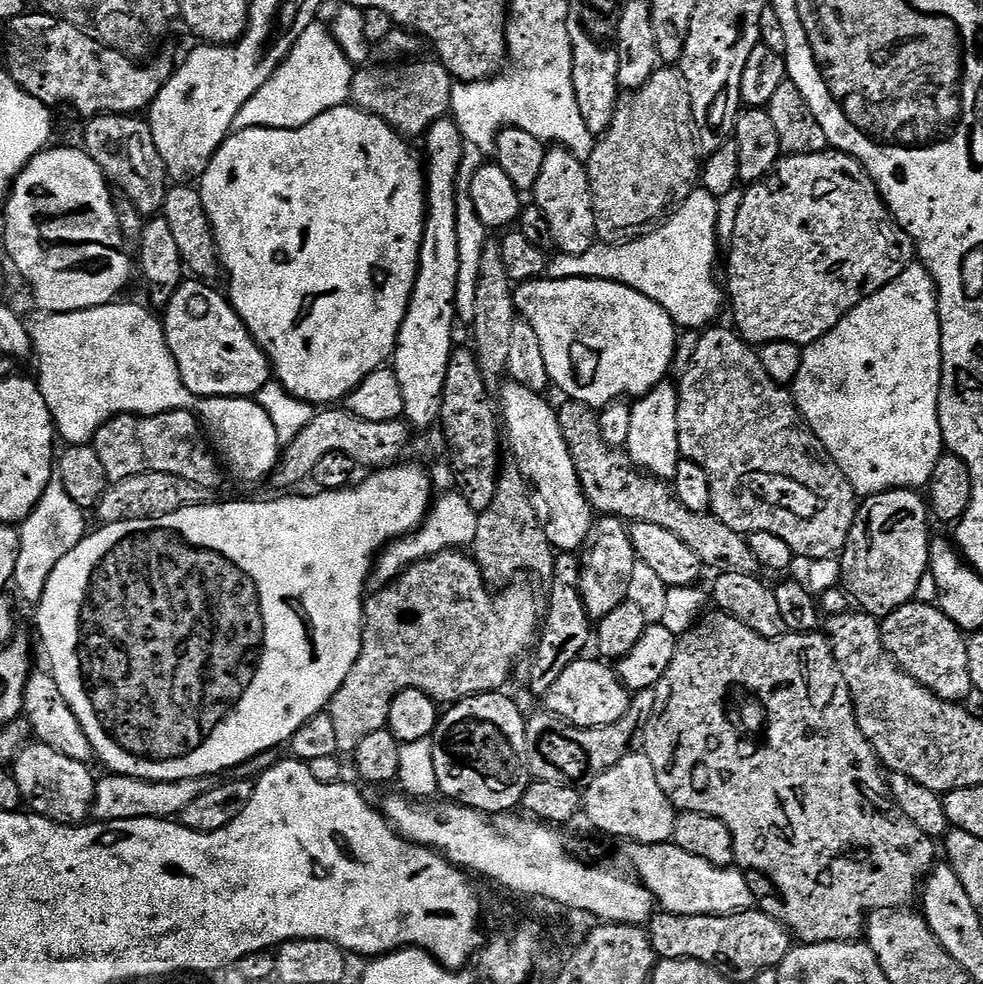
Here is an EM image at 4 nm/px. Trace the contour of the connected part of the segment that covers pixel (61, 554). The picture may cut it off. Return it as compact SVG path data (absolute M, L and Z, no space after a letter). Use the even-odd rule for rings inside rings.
M60 479L51 480L42 496L38 498L32 513L18 528L20 549L17 566L12 575L12 584L14 592L16 588L17 597L20 595L26 603L32 604L31 606L39 605L54 566L58 566L58 562L62 562L62 558L66 558L66 554L70 554L70 550L74 550L74 546L78 546L78 542L84 540L86 535L84 516L86 516L85 509L78 507L74 498L70 498L70 494L62 490Z

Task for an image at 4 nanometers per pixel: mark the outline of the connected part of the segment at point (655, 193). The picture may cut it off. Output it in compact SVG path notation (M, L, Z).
M672 66L657 67L644 86L627 93L617 103L607 132L593 143L592 152L587 158L597 241L615 246L623 244L625 240L635 240L679 208L698 184L702 164L699 159L696 161L696 156L698 141L692 126L692 107L684 74Z

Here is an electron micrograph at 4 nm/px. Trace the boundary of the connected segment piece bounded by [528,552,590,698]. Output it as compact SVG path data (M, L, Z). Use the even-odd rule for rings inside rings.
M562 552L557 555L554 562L554 570L552 571L552 579L547 588L548 613L545 616L543 613L542 627L539 629L538 639L534 644L536 653L533 654L532 665L528 668L528 688L534 695L540 696L540 698L547 697L550 686L554 686L554 682L558 682L562 670L566 670L566 666L570 666L574 661L581 659L585 655L584 647L587 644L589 647L590 644L590 621L584 609L582 594L580 593L580 560L577 553Z

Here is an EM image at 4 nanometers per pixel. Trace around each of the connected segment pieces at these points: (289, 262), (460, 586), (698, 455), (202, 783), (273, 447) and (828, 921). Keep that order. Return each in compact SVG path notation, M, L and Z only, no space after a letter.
M351 103L340 104L318 114L318 118L306 122L306 126L233 131L212 155L212 160L199 177L200 201L204 203L208 223L212 226L212 237L216 239L218 264L223 271L224 268L228 271L227 299L267 356L278 383L294 398L313 406L332 406L343 401L371 372L383 369L393 359L396 339L414 290L426 211L426 172L421 157L416 157L408 149L408 144L405 137L374 114L364 112Z
M449 550L412 564L392 583L377 587L377 592L364 601L364 629L358 658L326 709L333 720L338 753L350 754L366 734L385 728L390 702L402 690L422 690L422 694L441 705L451 706L468 696L503 689L516 659L527 646L529 649L538 632L536 596L522 585L513 582L494 594L484 583L480 567L471 555Z
M709 327L701 335L705 336L697 342L696 349L693 350L692 357L688 360L688 369L685 370L684 377L678 380L678 446L680 447L680 455L685 460L698 462L698 466L702 466L702 470L706 470L710 480L711 515L726 522L726 526L730 526L730 530L741 534L765 532L766 534L774 534L774 538L782 538L782 542L786 542L786 546L790 546L793 557L805 556L805 561L808 562L835 557L848 541L850 526L856 517L858 497L852 489L852 483L845 478L840 467L825 452L820 444L820 439L805 424L804 417L800 415L791 391L772 381L770 374L766 374L766 370L762 370L759 355L745 344L731 327L728 327L729 329L716 327Z
M104 774L104 777L101 775L96 782L95 799L92 802L91 815L102 824L105 824L106 822L133 820L134 818L170 820L179 817L180 812L186 810L186 806L190 806L190 802L194 802L194 798L198 798L198 794L205 792L209 786L210 784L207 779L158 782L157 780L139 780L138 778L130 778L129 776Z
M234 396L200 398L195 401L194 412L219 459L226 468L228 463L229 470L242 483L256 484L259 480L267 481L271 477L282 445L278 438L278 430L274 430L274 422L270 422L270 416L255 399Z
M716 610L713 613L713 616L705 615L686 635L677 639L674 662L670 662L670 670L666 670L662 681L663 687L668 687L668 693L664 696L664 709L660 717L652 724L646 747L658 786L662 786L662 794L666 794L666 798L670 798L672 805L680 812L710 814L710 818L718 818L726 824L734 842L735 863L741 869L753 868L761 872L776 887L780 895L780 909L775 909L774 915L799 943L859 941L866 928L866 914L904 910L915 896L917 899L922 881L934 867L932 859L936 852L938 856L937 845L936 848L932 845L935 844L933 837L918 830L918 826L909 824L906 814L899 811L887 795L876 793L883 793L886 788L882 765L856 724L852 695L838 670L827 639L820 634L785 634L777 640L762 638L725 612Z

